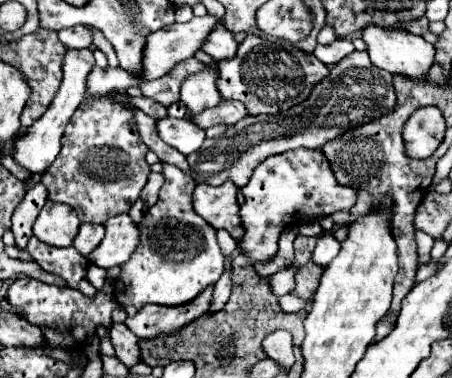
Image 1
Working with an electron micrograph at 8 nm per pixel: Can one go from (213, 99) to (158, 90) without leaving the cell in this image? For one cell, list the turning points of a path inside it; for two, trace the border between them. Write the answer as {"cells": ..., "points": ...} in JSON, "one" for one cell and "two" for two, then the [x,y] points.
{"cells":"two","points":[[181,100],[180,89],[182,83],[184,82],[184,79],[189,78],[190,75],[200,72],[201,70],[203,70],[205,66]]}

